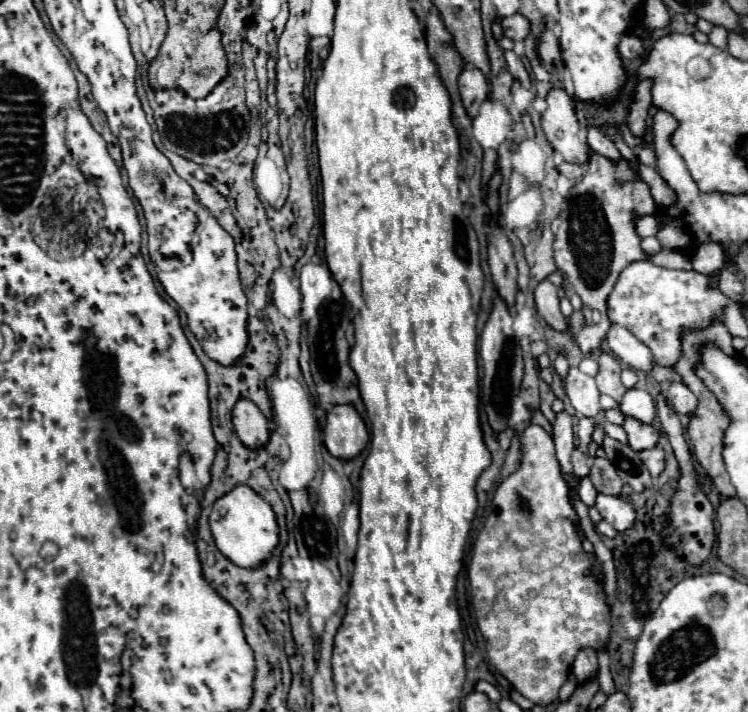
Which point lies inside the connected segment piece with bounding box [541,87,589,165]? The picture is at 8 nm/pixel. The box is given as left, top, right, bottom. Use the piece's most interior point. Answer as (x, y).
(559, 124)

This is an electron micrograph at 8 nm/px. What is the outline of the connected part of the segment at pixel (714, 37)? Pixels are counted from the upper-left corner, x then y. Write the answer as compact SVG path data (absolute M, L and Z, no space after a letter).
M713 27L713 31L711 31L711 35L709 35L709 43L711 45L715 45L715 47L719 47L719 49L727 49L727 29L723 29L723 27Z

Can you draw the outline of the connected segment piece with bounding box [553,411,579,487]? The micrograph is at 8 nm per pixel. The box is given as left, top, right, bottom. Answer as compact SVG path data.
M567 411L557 413L557 419L553 423L553 441L555 441L555 449L557 449L557 459L561 463L563 475L569 483L569 487L575 487L579 483L579 479L573 475L571 471L571 461L569 455L573 451L573 417Z

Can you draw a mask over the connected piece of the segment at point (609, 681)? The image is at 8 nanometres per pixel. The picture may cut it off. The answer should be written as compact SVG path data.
M599 651L599 689L605 695L615 693L615 685L613 685L613 677L609 673L609 655L607 651Z

